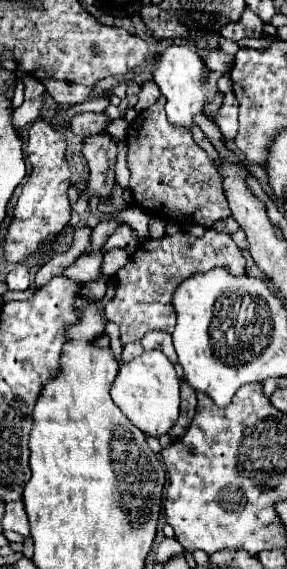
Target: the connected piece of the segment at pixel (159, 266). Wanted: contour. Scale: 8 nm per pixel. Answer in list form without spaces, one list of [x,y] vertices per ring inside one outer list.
[[[213,229],[205,231],[203,237],[195,237],[187,231],[177,231],[175,235],[165,235],[161,239],[145,239],[139,243],[139,249],[129,257],[127,265],[121,267],[115,275],[115,295],[105,305],[105,317],[119,325],[121,343],[141,341],[147,331],[161,329],[173,333],[175,329],[175,307],[171,305],[171,297],[175,287],[181,281],[195,273],[205,273],[209,269],[223,267],[229,273],[243,275],[247,273],[245,257],[241,249],[233,243],[231,235],[217,233]]]

